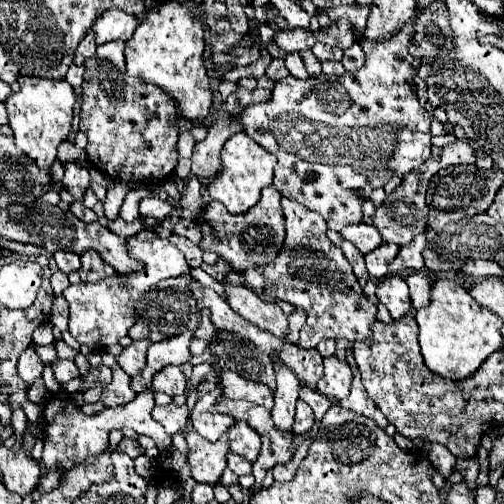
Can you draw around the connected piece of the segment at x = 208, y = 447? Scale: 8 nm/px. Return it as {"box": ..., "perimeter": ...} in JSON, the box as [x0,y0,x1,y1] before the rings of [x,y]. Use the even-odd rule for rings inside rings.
{"box":[185,430,229,486],"perimeter":[[[193,430],[185,432],[187,440],[187,464],[191,466],[191,478],[197,484],[209,484],[215,486],[227,468],[227,452],[229,452],[229,442],[227,436],[219,438],[219,442],[211,444],[203,436],[195,434]]]}

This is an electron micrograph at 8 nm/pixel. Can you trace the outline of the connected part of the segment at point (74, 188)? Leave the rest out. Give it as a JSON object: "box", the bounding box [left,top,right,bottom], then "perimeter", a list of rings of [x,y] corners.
{"box":[63,162,89,202],"perimeter":[[[65,162],[65,178],[63,178],[65,190],[79,202],[83,200],[85,190],[89,188],[89,170],[75,162]]]}

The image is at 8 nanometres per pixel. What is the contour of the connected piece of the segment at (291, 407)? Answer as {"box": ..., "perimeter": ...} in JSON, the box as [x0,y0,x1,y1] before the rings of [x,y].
{"box":[271,364,299,430],"perimeter":[[[275,364],[275,376],[277,376],[277,388],[275,388],[275,406],[271,410],[275,426],[281,430],[291,430],[293,418],[295,418],[295,402],[299,398],[299,380],[293,374],[291,368],[283,364]]]}

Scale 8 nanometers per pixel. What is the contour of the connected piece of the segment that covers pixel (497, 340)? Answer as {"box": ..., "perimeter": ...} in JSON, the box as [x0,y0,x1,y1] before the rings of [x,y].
{"box":[415,278,503,380],"perimeter":[[[439,278],[431,286],[431,304],[415,312],[419,324],[419,344],[425,364],[435,374],[449,380],[463,380],[471,376],[489,354],[503,348],[499,318],[485,306],[477,304],[473,296],[451,278]]]}

